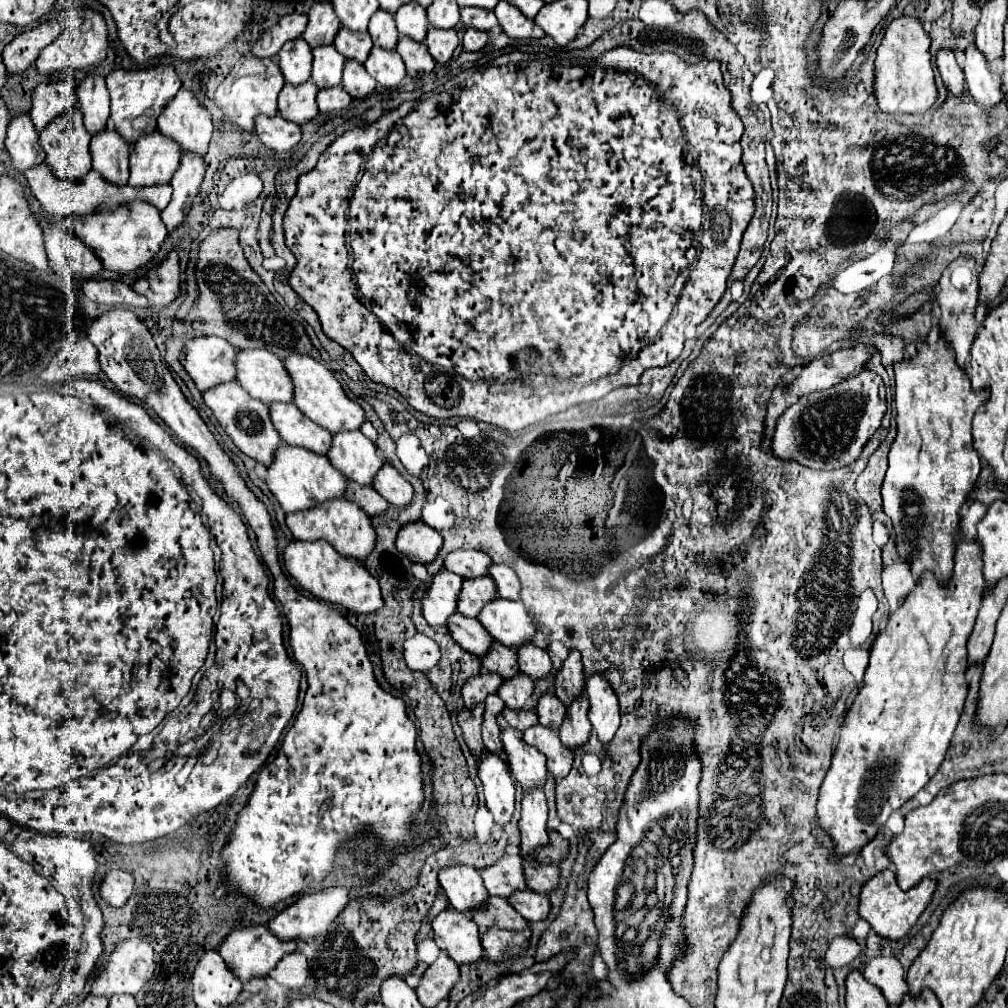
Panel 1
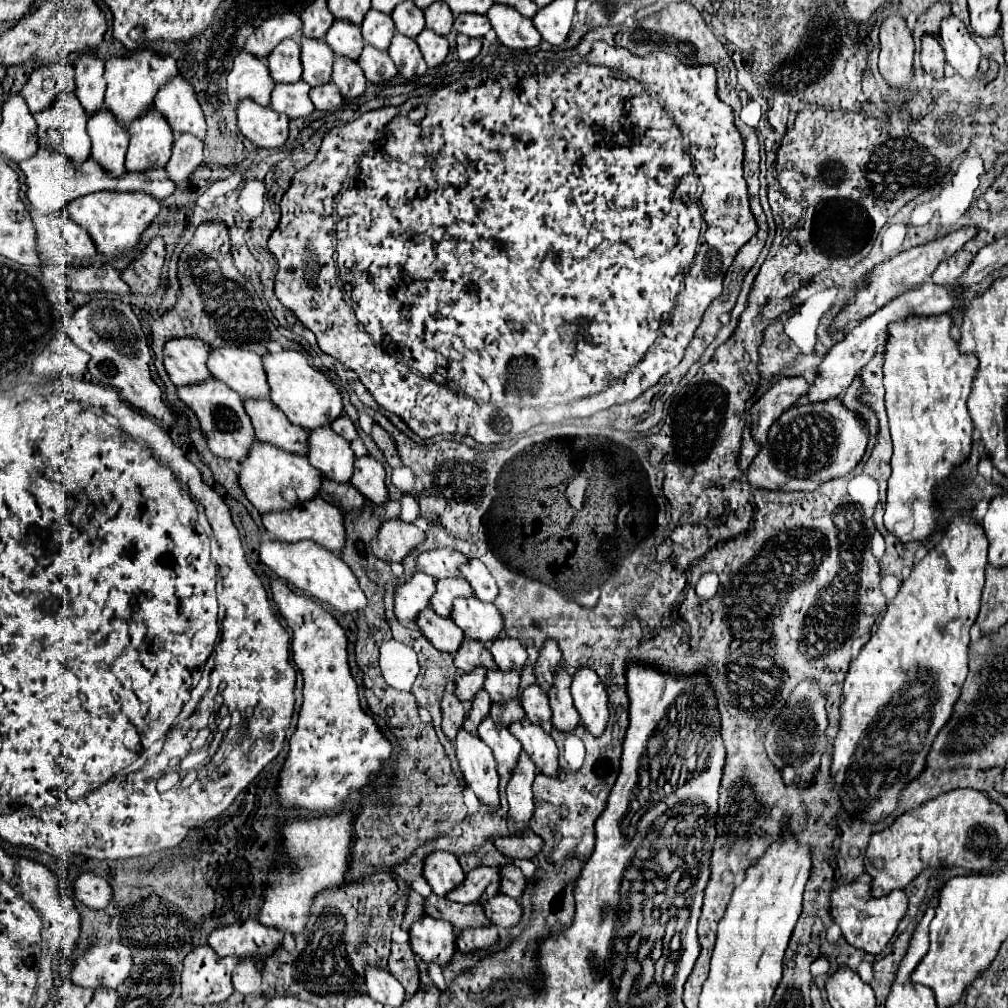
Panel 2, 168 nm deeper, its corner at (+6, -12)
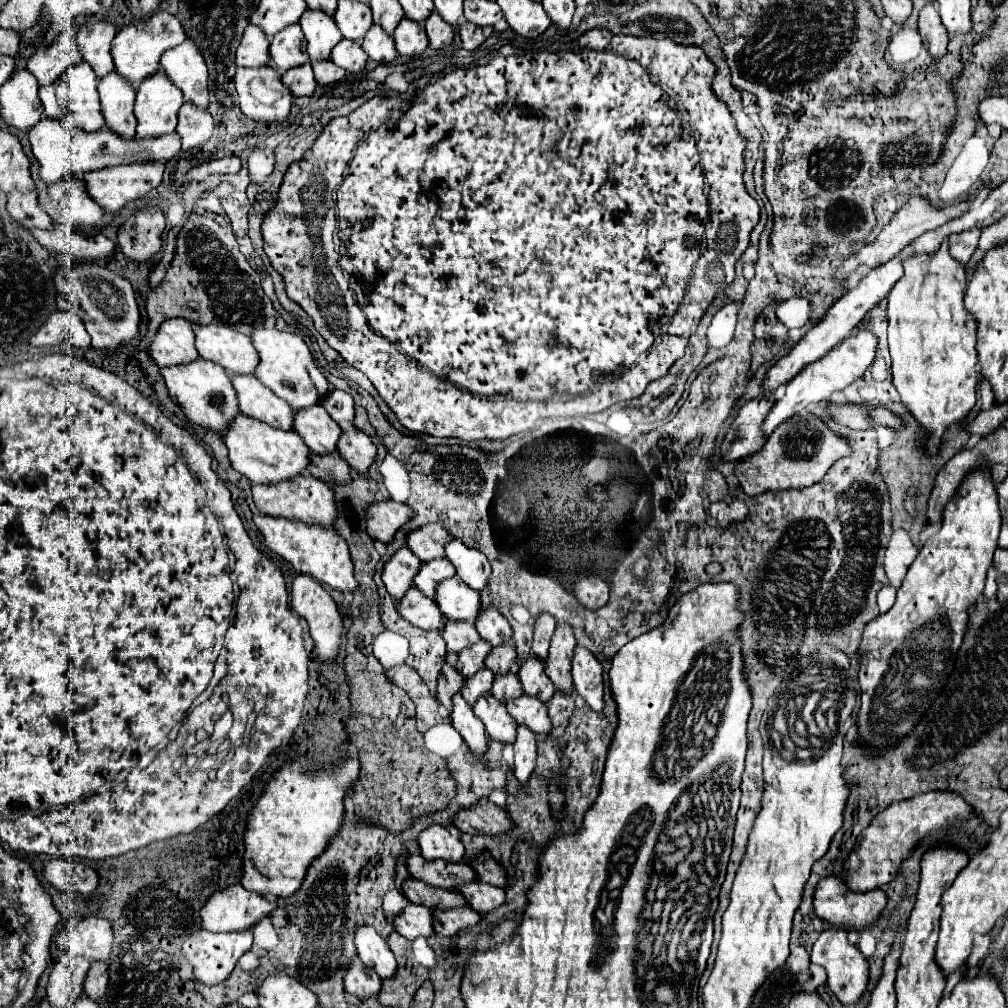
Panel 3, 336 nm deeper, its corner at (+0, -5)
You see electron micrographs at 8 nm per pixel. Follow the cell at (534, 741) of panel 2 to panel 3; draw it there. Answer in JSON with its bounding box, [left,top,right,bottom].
[507,696,551,738]

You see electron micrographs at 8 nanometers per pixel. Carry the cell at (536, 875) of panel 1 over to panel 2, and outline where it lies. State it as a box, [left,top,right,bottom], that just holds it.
[499,863,527,899]

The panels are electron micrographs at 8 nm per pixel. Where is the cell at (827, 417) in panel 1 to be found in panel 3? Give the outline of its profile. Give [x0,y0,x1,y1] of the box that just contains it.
[735,412,853,496]

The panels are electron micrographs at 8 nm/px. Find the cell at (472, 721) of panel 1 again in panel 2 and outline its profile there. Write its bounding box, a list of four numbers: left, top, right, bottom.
[441,691,471,741]

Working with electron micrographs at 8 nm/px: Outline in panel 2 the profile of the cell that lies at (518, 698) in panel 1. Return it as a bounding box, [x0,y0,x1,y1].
[485,671,519,703]

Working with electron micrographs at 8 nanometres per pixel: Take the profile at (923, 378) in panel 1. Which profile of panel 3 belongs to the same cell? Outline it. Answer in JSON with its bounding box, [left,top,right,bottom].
[887,240,977,456]

